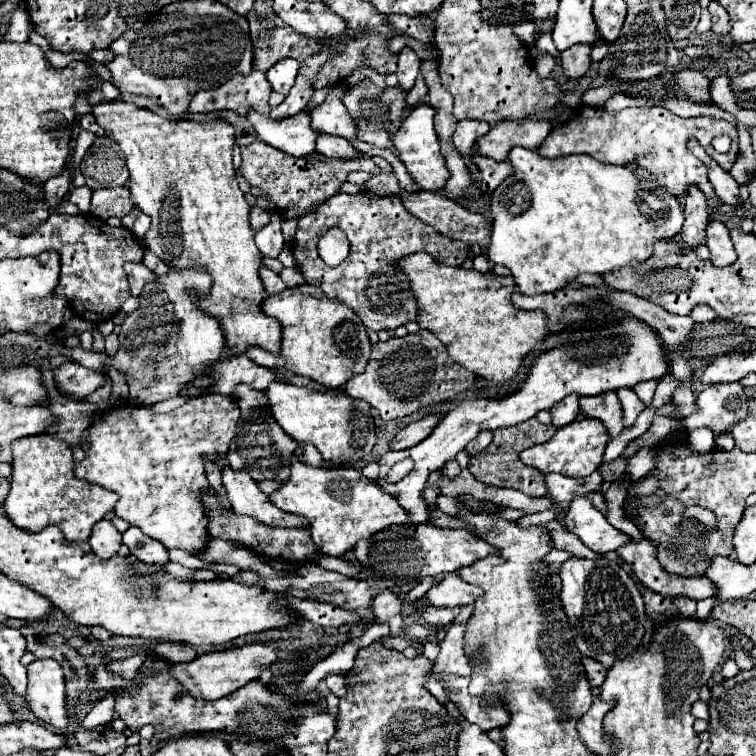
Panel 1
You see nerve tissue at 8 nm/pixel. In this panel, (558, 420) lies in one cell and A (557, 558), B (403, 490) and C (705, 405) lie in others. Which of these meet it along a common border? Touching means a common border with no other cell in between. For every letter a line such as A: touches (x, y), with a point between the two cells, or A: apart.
A: apart
B: touches (563, 398)
C: apart

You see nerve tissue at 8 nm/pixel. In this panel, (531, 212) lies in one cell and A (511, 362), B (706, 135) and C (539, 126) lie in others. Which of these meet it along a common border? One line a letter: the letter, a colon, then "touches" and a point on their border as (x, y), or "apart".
A: touches (514, 280)
B: touches (600, 161)
C: touches (522, 146)

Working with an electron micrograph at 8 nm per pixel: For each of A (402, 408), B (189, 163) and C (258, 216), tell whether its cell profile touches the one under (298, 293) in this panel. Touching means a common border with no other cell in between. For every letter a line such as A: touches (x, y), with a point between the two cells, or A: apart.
A: touches (364, 369)
B: touches (281, 332)
C: apart

